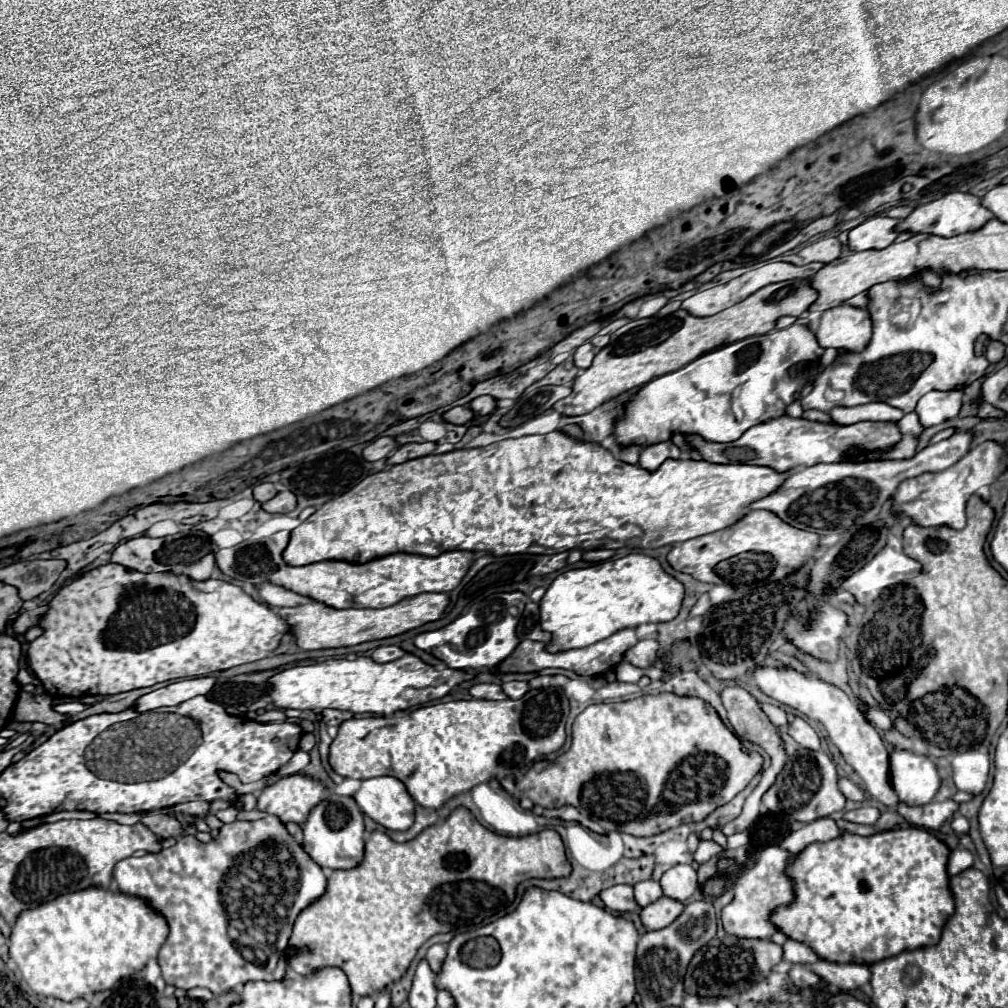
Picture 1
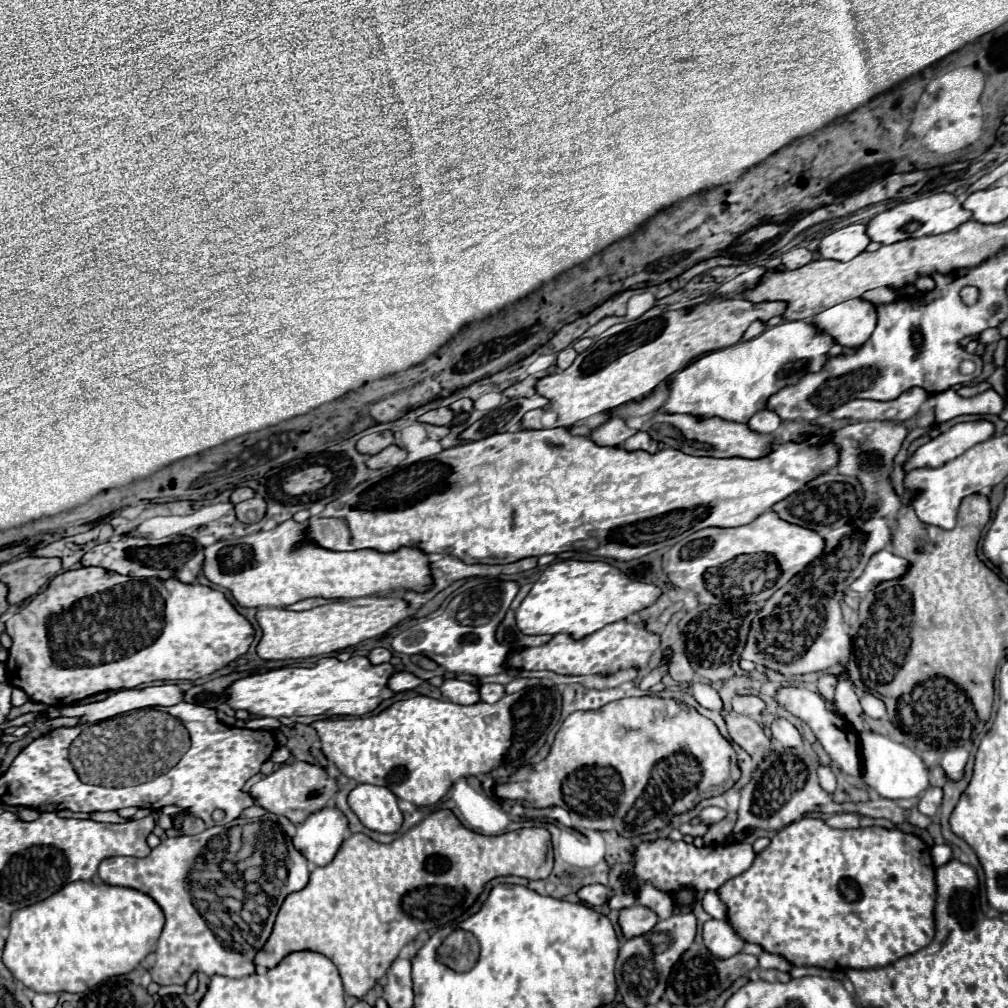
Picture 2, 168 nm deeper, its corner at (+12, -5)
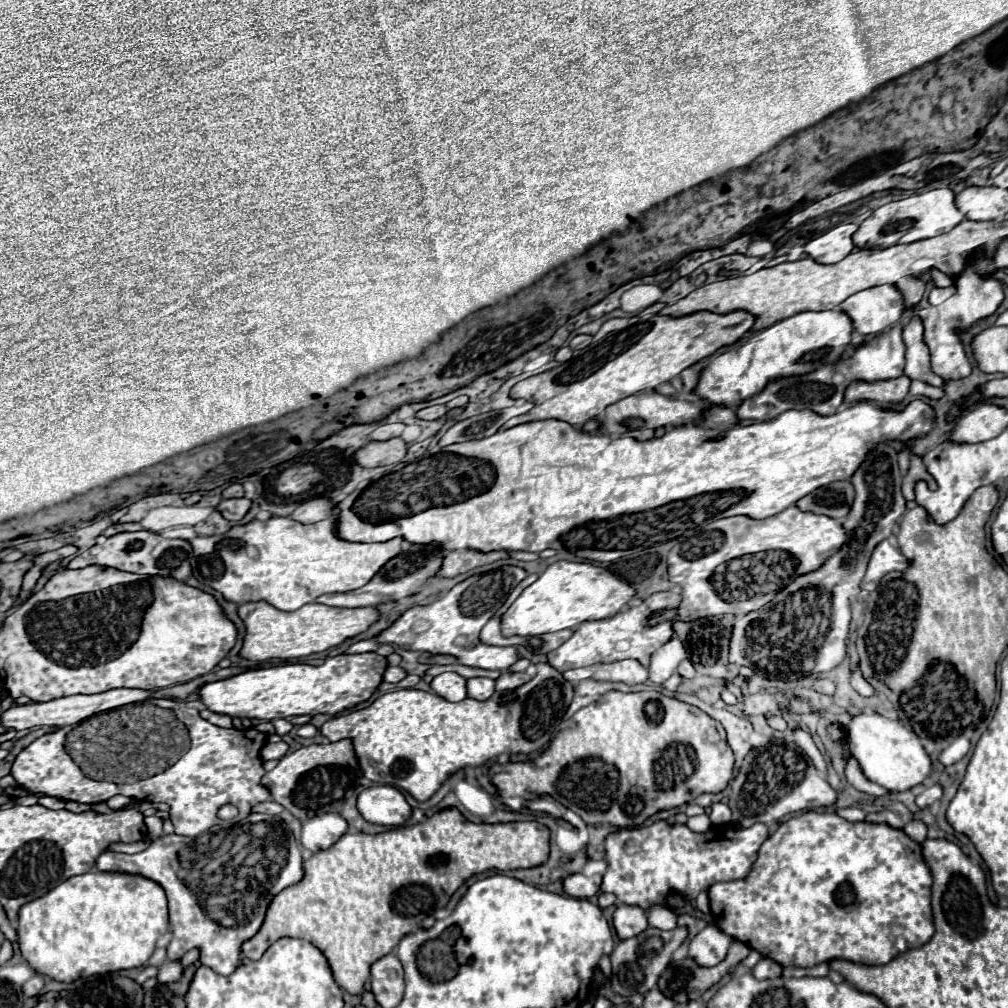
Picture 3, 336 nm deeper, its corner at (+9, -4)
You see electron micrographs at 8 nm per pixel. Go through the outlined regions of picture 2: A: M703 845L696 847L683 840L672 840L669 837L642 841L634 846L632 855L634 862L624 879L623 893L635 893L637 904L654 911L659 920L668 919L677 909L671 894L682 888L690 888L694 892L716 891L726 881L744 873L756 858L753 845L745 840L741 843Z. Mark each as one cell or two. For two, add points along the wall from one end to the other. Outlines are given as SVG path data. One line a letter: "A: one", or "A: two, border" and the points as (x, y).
A: two, border (636, 894), (638, 888), (646, 881), (651, 882), (660, 890), (670, 894)

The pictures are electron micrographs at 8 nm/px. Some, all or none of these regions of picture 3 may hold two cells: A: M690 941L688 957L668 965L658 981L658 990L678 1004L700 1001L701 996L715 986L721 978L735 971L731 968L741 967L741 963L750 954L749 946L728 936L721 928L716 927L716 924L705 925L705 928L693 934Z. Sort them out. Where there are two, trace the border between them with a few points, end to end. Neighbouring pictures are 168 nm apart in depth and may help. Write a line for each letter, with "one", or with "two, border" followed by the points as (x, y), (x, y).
A: two, border (734, 940), (724, 959), (713, 966), (700, 966), (688, 957)

